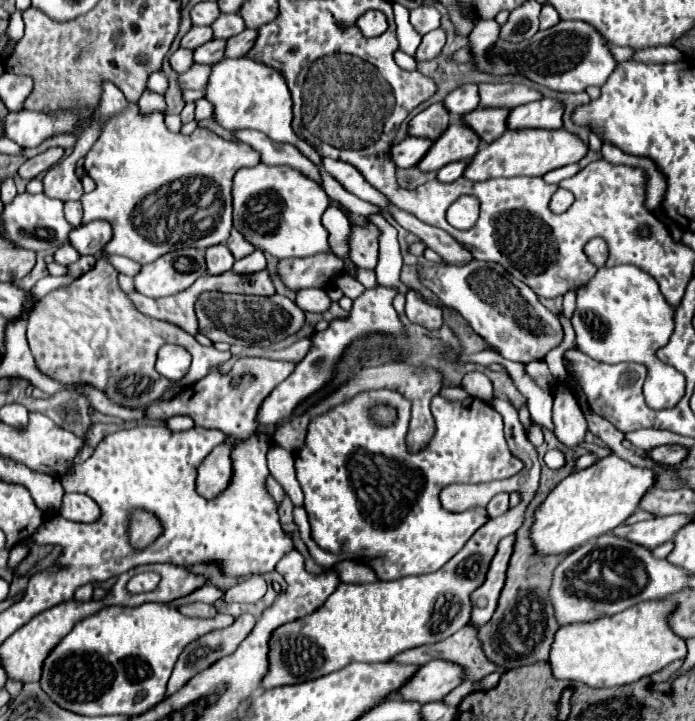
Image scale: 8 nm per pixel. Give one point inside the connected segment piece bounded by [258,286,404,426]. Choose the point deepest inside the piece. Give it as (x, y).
(373, 310)

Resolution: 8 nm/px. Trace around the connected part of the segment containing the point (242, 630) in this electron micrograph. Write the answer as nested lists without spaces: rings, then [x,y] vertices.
[[[242,614],[234,620],[232,626],[210,632],[208,636],[202,636],[200,640],[192,642],[188,648],[184,648],[184,652],[180,654],[180,658],[174,666],[174,672],[168,680],[168,690],[166,690],[164,698],[176,694],[196,674],[200,674],[202,670],[212,666],[216,660],[232,654],[238,648],[238,644],[248,636],[248,632],[254,628],[254,624],[256,624],[256,618],[252,614]]]

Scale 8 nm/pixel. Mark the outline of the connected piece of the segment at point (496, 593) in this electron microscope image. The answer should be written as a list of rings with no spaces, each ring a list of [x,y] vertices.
[[[510,534],[500,540],[498,552],[490,564],[488,574],[486,574],[486,582],[472,594],[472,602],[474,602],[472,624],[482,626],[492,618],[498,598],[500,598],[500,592],[504,588],[506,568],[508,568],[508,560],[512,556],[512,550],[514,550],[514,542],[516,542],[516,534]]]

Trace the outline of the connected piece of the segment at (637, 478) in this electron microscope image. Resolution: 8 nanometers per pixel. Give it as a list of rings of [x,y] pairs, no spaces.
[[[610,454],[586,470],[578,470],[564,478],[536,510],[532,540],[538,554],[566,554],[580,548],[588,540],[612,532],[628,516],[634,514],[640,500],[656,484],[656,472],[638,468]]]

